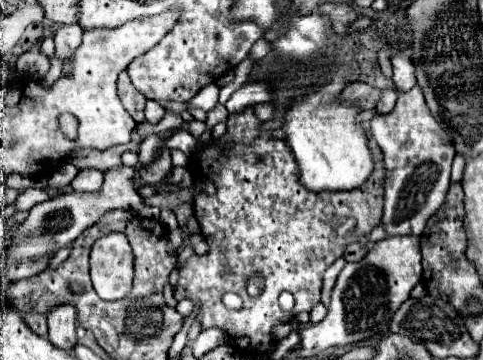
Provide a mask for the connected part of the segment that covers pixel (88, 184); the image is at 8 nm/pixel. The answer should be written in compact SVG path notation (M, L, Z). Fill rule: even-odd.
M80 169L74 177L74 191L100 191L104 183L104 173L96 169Z

